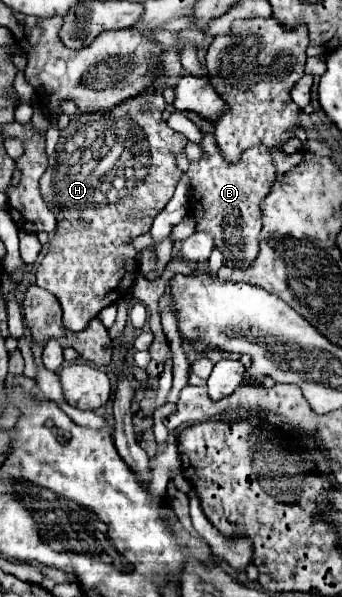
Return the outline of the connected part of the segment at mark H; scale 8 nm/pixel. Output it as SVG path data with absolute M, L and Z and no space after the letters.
M128 101L120 103L118 107L110 109L110 111L96 111L96 113L84 113L84 115L78 115L70 121L70 125L60 133L60 139L56 143L56 153L50 157L50 163L48 163L48 169L46 173L42 175L40 179L40 189L42 189L42 197L44 201L48 203L48 207L54 211L56 219L58 219L58 225L56 225L56 231L54 231L54 237L48 241L48 247L46 247L46 255L44 259L40 261L38 269L36 269L36 285L54 293L64 309L64 325L66 329L70 331L82 331L86 329L86 325L108 305L120 301L122 297L126 297L138 277L138 267L136 267L136 257L134 257L134 247L128 245L128 239L130 237L136 237L136 235L142 235L142 233L148 233L150 227L152 227L152 221L154 217L166 207L166 203L172 199L174 195L174 189L176 185L180 183L182 179L182 171L176 167L174 163L174 155L178 151L182 151L188 143L188 137L184 133L178 133L174 129L168 127L168 123L160 117L160 113L164 111L164 105L148 105L146 111L136 111L136 105L132 103L132 109L128 109Z

